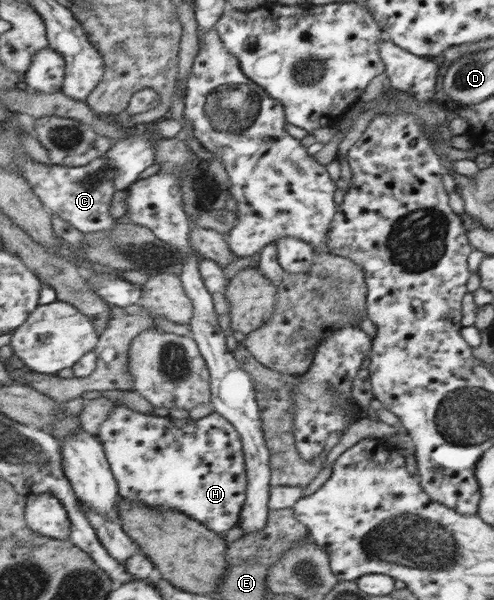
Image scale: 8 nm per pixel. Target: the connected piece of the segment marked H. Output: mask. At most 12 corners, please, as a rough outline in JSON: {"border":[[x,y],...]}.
{"border":[[116,401],[98,437],[125,499],[219,534],[248,499],[241,434]]}

